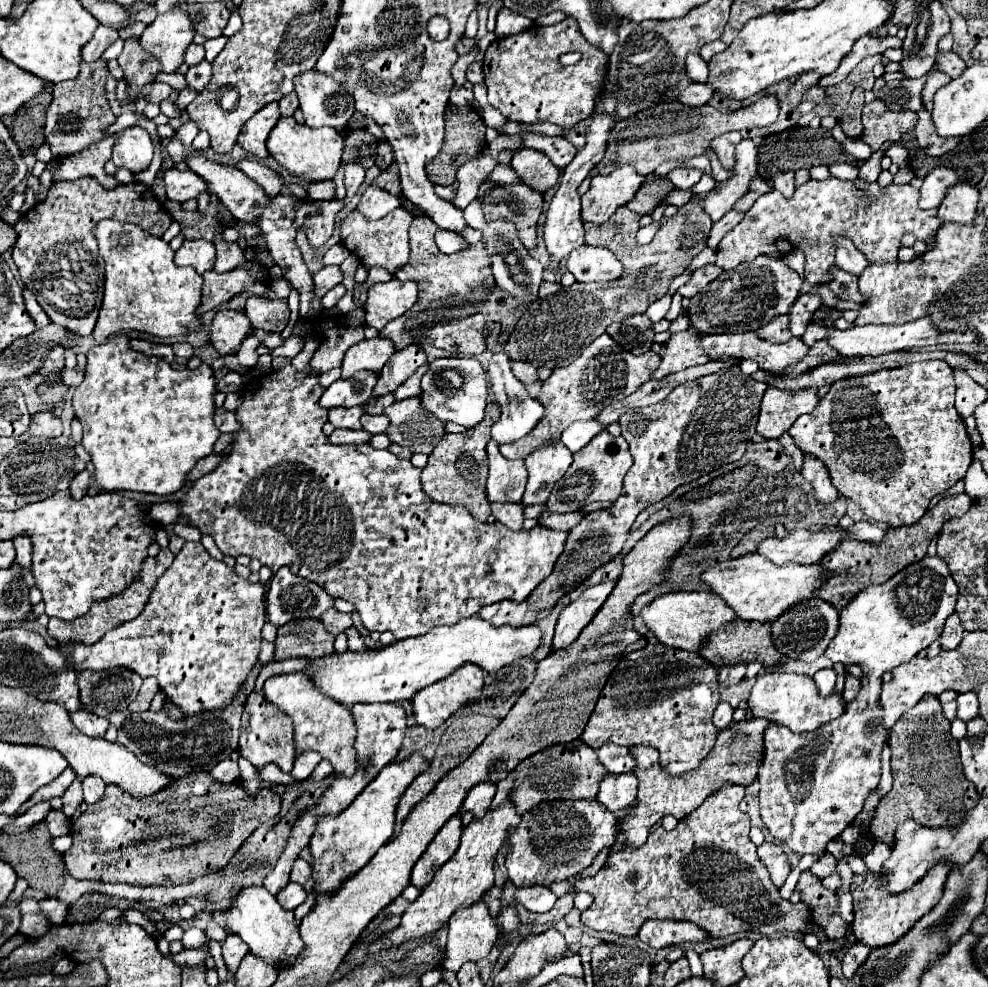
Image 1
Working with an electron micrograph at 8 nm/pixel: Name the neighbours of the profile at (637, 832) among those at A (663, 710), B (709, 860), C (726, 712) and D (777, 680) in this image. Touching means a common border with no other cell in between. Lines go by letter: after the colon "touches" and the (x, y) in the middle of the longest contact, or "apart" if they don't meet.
A: touches (666, 770)
B: touches (711, 793)
C: touches (725, 727)
D: touches (762, 718)

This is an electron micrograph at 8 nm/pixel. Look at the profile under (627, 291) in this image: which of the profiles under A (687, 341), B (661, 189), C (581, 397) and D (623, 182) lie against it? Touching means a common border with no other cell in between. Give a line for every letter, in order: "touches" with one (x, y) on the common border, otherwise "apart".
A: apart
B: touches (632, 210)
C: touches (581, 353)
D: touches (607, 219)

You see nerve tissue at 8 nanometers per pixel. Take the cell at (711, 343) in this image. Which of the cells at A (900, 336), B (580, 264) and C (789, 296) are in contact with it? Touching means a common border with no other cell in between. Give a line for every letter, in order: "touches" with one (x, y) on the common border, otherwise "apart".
A: touches (804, 342)
B: apart
C: touches (726, 333)

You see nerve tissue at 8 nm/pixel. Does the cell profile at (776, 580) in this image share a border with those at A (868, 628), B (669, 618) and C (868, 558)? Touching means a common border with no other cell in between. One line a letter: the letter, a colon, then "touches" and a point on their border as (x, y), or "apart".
A: apart
B: touches (723, 601)
C: touches (825, 579)

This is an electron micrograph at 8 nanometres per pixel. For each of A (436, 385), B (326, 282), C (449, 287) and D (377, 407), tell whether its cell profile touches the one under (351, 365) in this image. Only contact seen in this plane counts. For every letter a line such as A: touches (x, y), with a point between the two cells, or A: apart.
A: apart
B: apart
C: touches (390, 341)
D: apart

